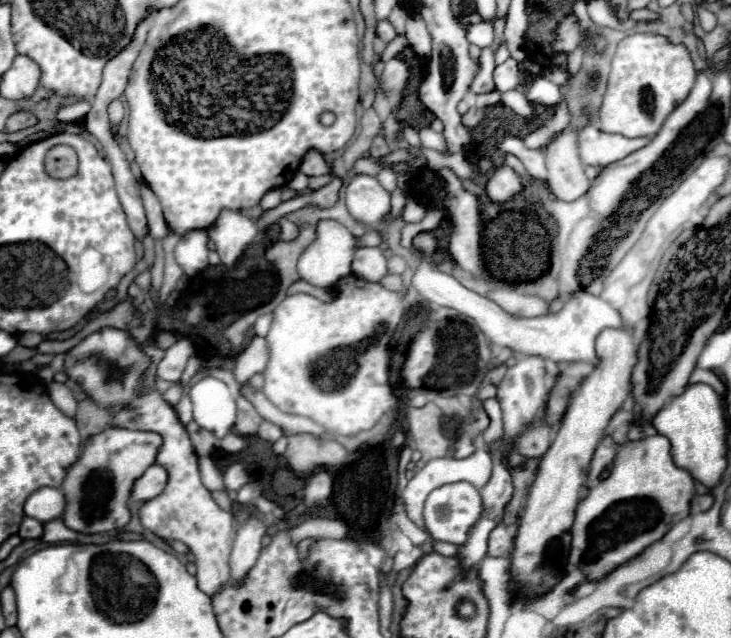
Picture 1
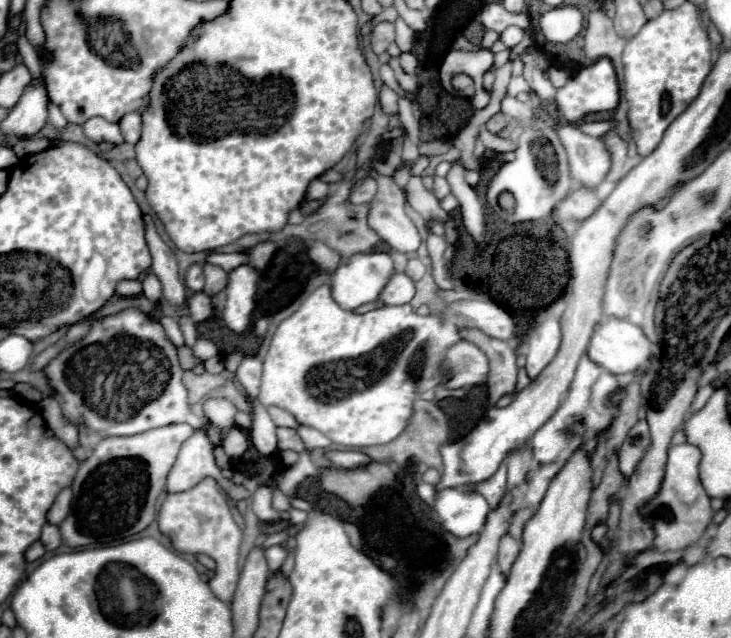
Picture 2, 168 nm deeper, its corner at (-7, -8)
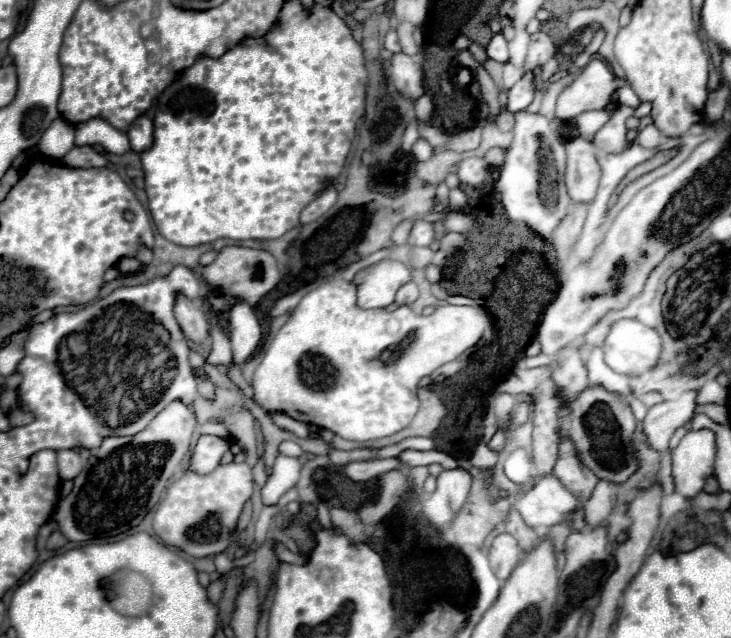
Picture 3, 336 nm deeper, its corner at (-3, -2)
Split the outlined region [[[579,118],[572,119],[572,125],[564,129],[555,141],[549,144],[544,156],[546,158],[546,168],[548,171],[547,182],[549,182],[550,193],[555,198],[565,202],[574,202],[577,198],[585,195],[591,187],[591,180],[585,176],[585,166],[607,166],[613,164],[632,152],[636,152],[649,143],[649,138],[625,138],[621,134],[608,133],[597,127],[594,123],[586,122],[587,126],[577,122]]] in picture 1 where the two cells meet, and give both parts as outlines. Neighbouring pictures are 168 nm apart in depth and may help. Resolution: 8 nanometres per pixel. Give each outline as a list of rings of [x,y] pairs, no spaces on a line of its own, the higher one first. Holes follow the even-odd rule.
[[[574,117],[572,125],[564,129],[544,153],[550,193],[565,202],[581,198],[591,187],[591,180],[585,176],[585,166],[578,157],[577,129],[580,121],[577,120],[579,118]]]
[[[594,123],[579,124],[577,129],[578,157],[587,166],[607,166],[649,143],[649,138],[625,138],[621,134],[608,133]]]

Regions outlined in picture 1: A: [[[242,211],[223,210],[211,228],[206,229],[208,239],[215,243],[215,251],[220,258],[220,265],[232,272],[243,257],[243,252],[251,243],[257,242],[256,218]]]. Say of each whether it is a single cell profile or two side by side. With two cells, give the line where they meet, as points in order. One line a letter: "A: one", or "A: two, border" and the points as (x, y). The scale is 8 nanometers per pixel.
A: one

